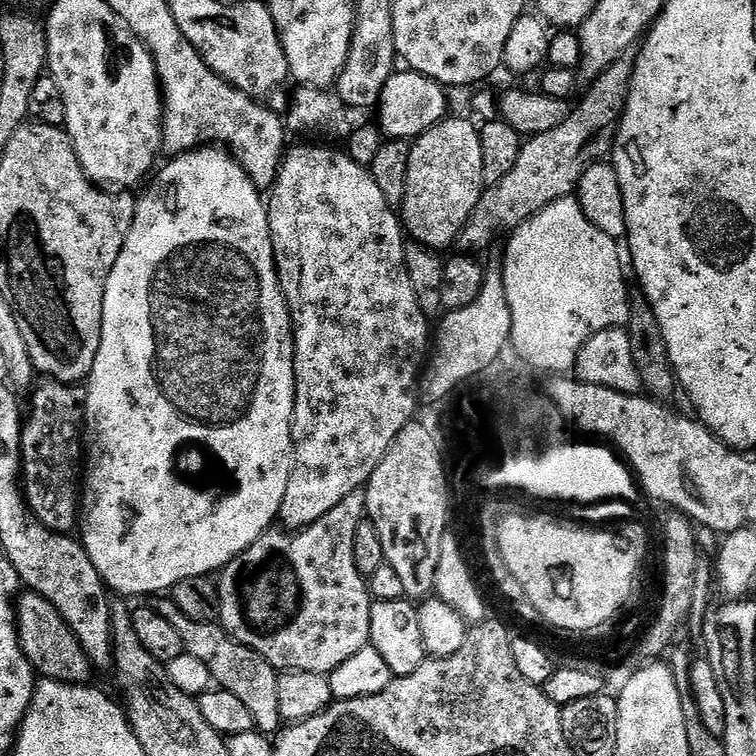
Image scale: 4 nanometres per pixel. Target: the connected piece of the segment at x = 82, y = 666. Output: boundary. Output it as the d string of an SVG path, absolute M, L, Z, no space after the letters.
M31 590L25 591L15 601L15 606L16 626L20 629L20 645L37 673L43 679L57 680L63 684L88 684L92 672L94 673L94 665L55 606Z

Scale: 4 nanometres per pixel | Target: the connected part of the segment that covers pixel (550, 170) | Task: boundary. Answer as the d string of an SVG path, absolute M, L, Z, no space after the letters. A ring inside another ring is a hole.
M631 55L618 58L618 62L611 64L585 87L588 89L584 97L575 101L562 126L554 126L554 130L546 134L527 137L521 143L518 162L514 162L510 174L506 174L502 182L485 187L480 193L478 206L474 206L466 226L460 232L458 248L461 253L480 254L500 235L503 237L519 224L525 224L554 201L575 193L585 170L592 164L601 163L611 153L616 127L628 101L628 82L632 79L633 63Z

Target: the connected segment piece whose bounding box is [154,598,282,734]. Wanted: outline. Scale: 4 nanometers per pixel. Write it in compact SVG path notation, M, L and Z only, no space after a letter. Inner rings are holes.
M171 598L157 599L154 607L158 614L162 614L162 618L166 618L166 622L170 622L170 626L174 626L174 630L178 630L185 652L198 658L198 662L202 662L206 670L210 670L215 687L225 688L250 709L250 714L254 714L256 719L255 731L265 734L276 734L281 731L282 721L278 710L278 672L270 666L270 662L266 662L266 658L262 658L262 654L250 650L250 646L228 635L228 631L220 627L219 623L194 622L186 618L186 614L178 610L178 606Z

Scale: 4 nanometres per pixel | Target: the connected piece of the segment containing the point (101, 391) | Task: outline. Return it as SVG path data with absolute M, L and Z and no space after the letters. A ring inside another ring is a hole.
M223 147L196 148L193 152L173 155L169 160L172 161L164 169L161 167L151 177L151 180L153 179L152 185L145 190L144 197L141 195L137 199L136 213L134 214L134 222L130 226L130 234L122 246L122 254L118 254L118 262L114 262L114 270L110 270L108 275L106 290L104 291L104 305L102 306L102 342L98 346L98 358L94 358L92 373L88 375L86 381L84 398L82 448L86 453L86 467L82 472L82 519L78 524L78 536L90 562L94 562L94 570L98 570L98 574L103 578L105 585L120 598L131 598L130 596L152 596L151 598L156 598L161 594L171 593L172 587L178 582L182 582L182 578L198 578L199 576L212 576L219 573L221 568L226 567L231 560L238 554L242 554L251 544L258 542L261 534L269 531L277 523L282 506L282 497L286 494L286 482L290 482L290 474L292 473L292 415L296 401L296 337L292 335L292 311L288 309L288 303L282 294L282 286L276 273L276 259L274 258L274 246L272 245L265 197L262 195L261 189L254 186L254 182L248 177L244 167L234 159L231 152Z

